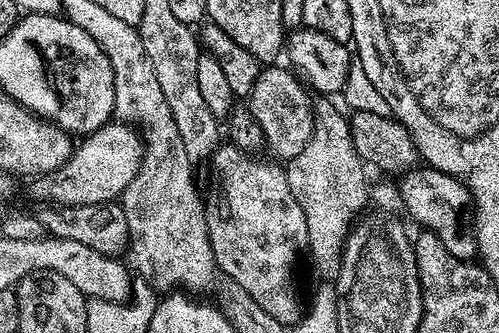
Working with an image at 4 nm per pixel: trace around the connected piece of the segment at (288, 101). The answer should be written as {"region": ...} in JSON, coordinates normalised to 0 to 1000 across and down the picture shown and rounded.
{"region":[[[561,195],[523,198],[509,267],[493,291],[493,315],[509,339],[509,363],[525,375],[535,450],[545,450],[543,462],[555,480],[575,483],[589,474],[623,417],[629,297],[619,264],[575,198],[553,198]]]}

